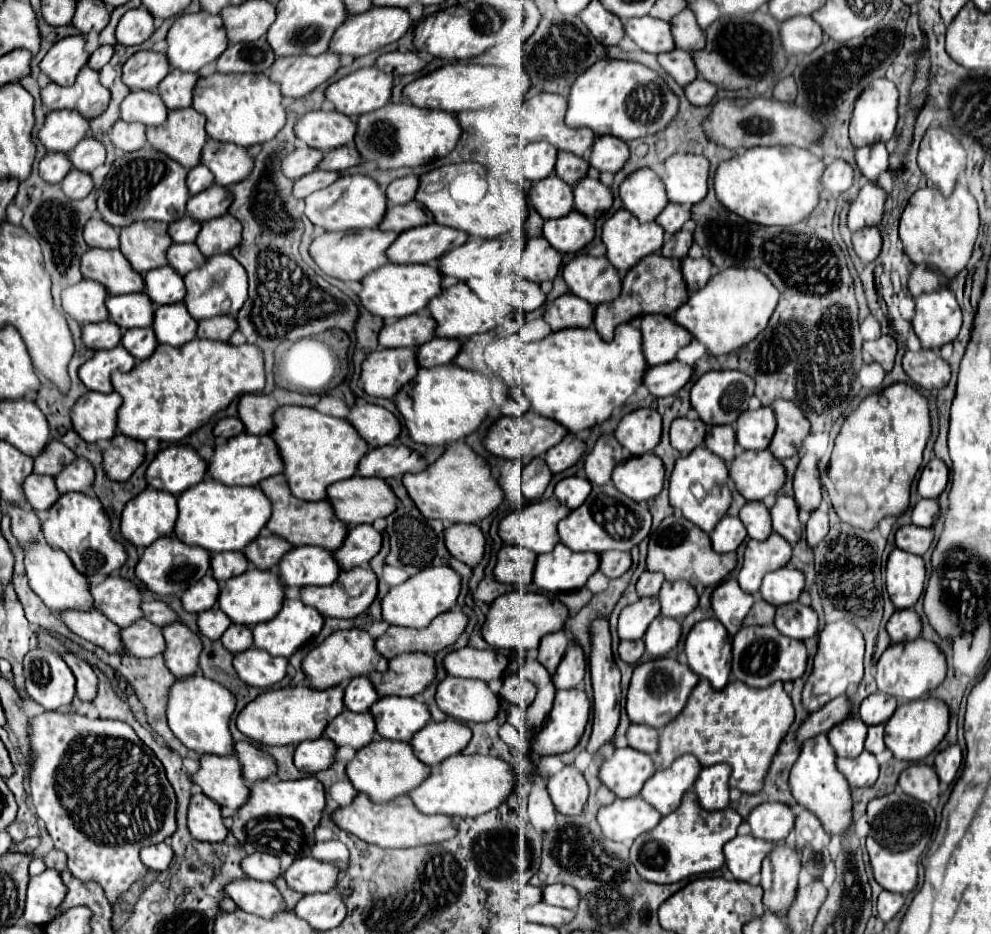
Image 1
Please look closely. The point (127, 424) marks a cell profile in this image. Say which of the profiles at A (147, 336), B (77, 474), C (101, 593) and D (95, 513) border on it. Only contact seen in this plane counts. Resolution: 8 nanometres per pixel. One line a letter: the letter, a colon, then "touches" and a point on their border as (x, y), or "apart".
A: touches (149, 355)
B: apart
C: apart
D: apart

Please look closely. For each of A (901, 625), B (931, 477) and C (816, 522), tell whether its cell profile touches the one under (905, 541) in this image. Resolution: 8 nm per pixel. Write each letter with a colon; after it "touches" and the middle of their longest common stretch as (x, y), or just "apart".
A: apart
B: apart
C: apart

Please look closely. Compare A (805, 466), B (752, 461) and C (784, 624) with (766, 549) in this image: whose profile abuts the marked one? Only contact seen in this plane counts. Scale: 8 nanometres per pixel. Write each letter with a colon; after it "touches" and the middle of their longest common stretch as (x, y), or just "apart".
A: apart
B: apart
C: apart

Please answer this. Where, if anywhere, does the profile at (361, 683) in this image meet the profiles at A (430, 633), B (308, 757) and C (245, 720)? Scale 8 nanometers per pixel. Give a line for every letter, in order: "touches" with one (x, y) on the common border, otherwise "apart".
A: apart
B: apart
C: touches (342, 697)

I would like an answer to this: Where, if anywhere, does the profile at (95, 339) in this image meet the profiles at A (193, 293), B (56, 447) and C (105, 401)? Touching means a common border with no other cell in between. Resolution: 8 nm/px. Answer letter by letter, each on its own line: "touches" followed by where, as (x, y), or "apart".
A: apart
B: apart
C: apart

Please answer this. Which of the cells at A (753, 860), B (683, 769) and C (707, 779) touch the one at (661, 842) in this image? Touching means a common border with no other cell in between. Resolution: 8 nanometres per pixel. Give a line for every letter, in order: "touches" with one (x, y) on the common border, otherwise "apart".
A: touches (723, 847)
B: touches (679, 803)
C: touches (703, 807)

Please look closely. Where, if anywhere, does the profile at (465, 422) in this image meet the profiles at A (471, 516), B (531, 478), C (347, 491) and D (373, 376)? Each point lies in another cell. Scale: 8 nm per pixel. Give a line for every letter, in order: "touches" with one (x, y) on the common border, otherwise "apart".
A: touches (453, 442)
B: apart
C: apart
D: touches (407, 383)

